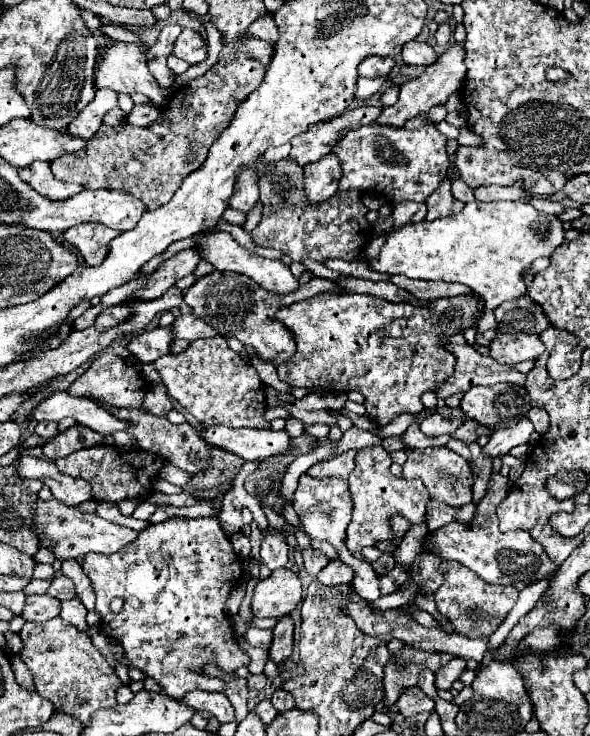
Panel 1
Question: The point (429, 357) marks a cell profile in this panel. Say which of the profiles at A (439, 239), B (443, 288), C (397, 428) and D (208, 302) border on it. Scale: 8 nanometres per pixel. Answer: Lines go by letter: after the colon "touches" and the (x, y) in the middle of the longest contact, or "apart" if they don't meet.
A: touches (477, 294)
B: touches (448, 296)
C: touches (398, 415)
D: touches (288, 329)

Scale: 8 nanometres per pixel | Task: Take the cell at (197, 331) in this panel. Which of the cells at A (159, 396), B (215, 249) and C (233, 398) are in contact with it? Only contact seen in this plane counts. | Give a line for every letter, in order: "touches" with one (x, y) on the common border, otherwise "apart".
A: apart
B: apart
C: touches (203, 338)

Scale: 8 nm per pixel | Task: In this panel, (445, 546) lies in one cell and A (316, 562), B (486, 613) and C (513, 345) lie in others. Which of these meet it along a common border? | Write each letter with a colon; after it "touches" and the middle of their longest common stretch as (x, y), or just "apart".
A: apart
B: touches (480, 576)
C: apart

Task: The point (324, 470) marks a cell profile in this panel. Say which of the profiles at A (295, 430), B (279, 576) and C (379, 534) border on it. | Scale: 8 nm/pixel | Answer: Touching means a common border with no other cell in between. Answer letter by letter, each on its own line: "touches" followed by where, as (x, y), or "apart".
A: apart
B: apart
C: touches (354, 466)

